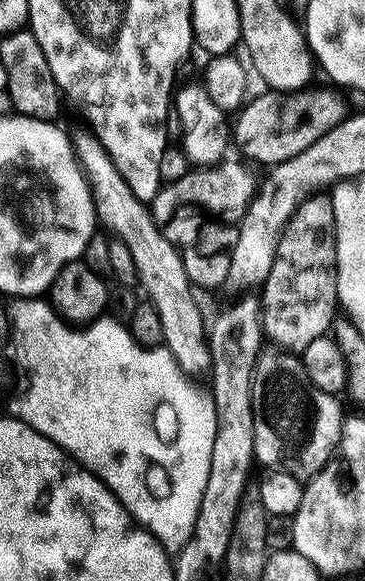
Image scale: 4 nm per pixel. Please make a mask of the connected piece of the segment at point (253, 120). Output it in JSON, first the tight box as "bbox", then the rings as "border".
{"bbox":[231,91,347,167],"border":[[[261,91],[256,95],[250,96],[245,104],[240,106],[237,122],[234,120],[231,125],[231,141],[237,149],[242,153],[242,158],[248,159],[250,162],[258,161],[264,167],[272,167],[283,163],[287,159],[291,159],[295,155],[299,155],[299,151],[307,151],[307,147],[311,147],[311,143],[315,143],[315,139],[319,139],[323,135],[327,135],[327,131],[331,131],[341,121],[345,120],[347,110],[345,110],[345,101],[337,93],[323,91],[298,91],[296,93],[279,93],[276,91]]]}

